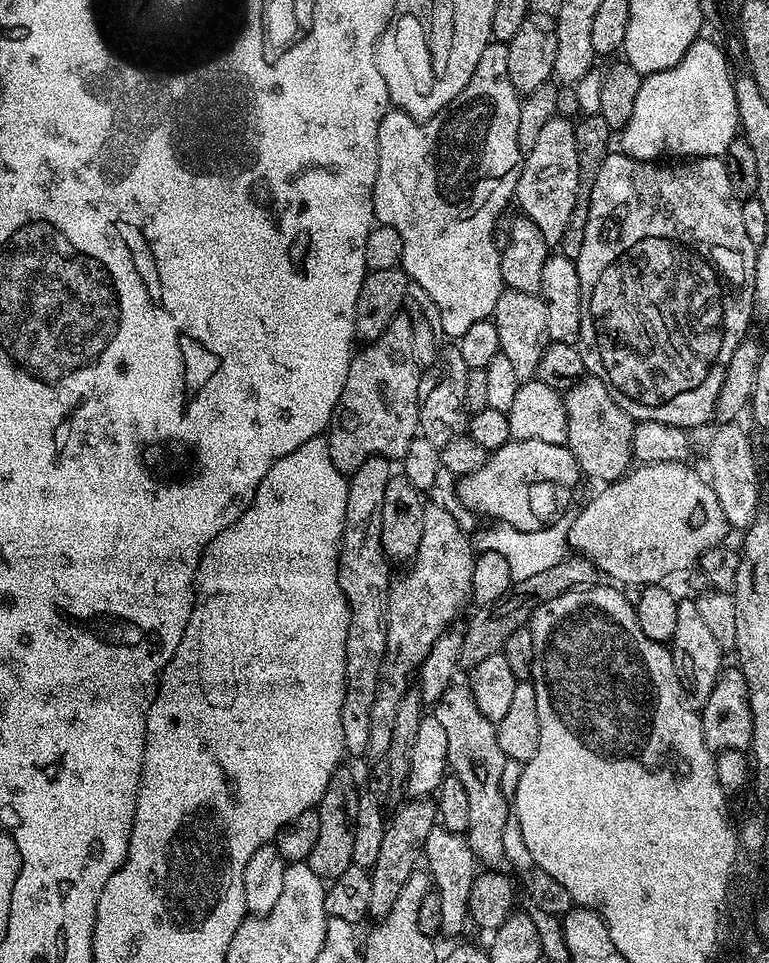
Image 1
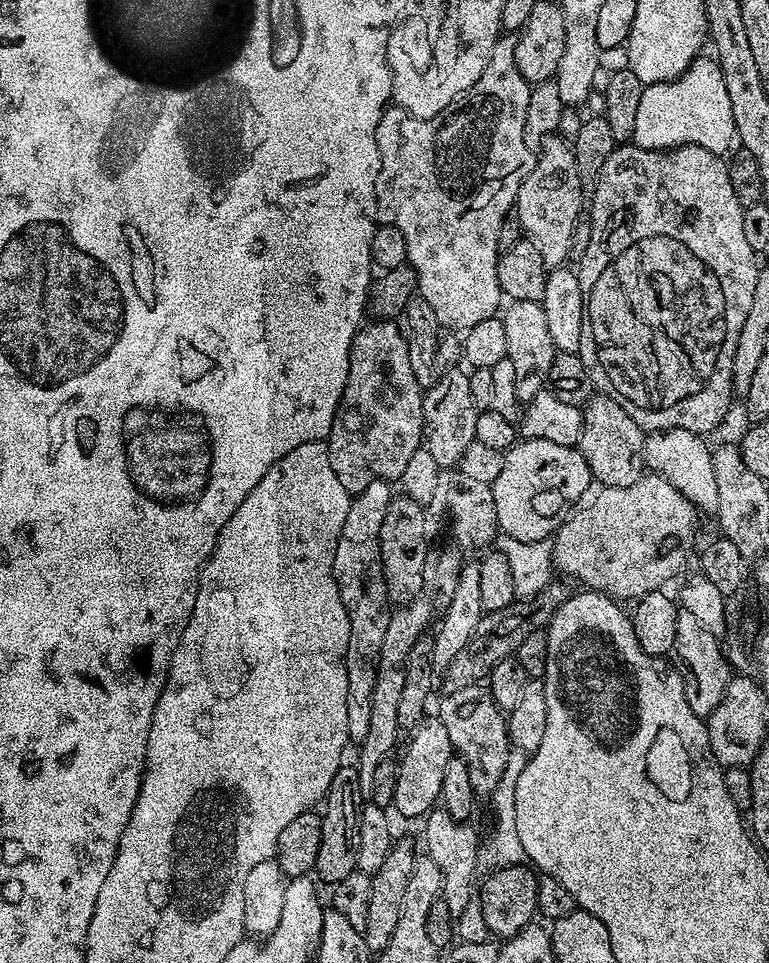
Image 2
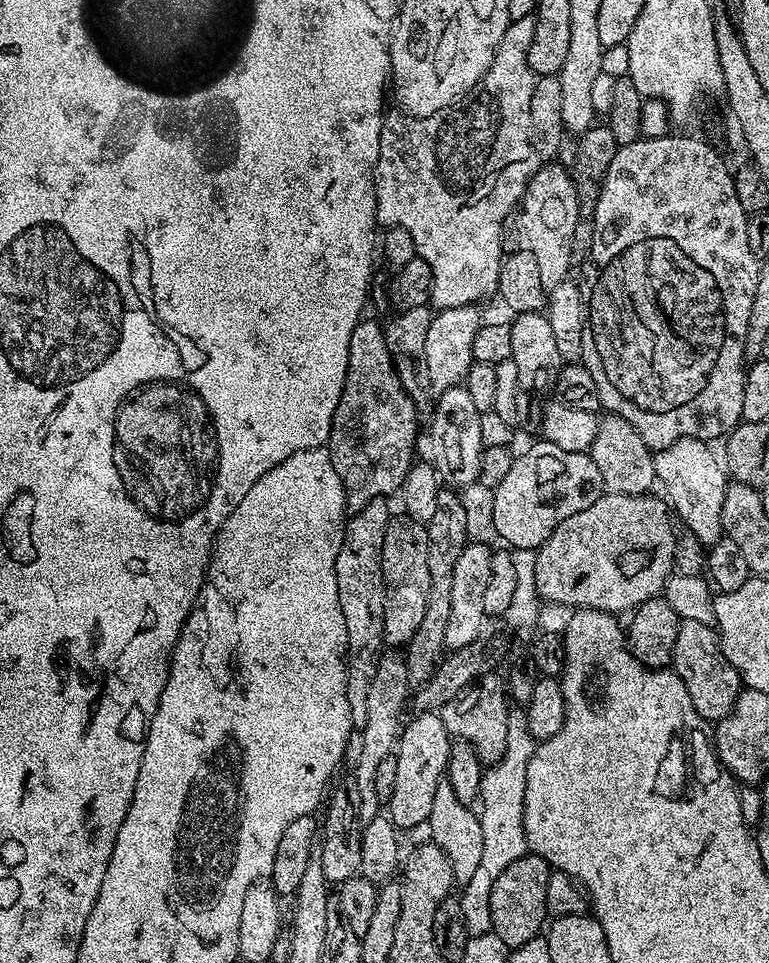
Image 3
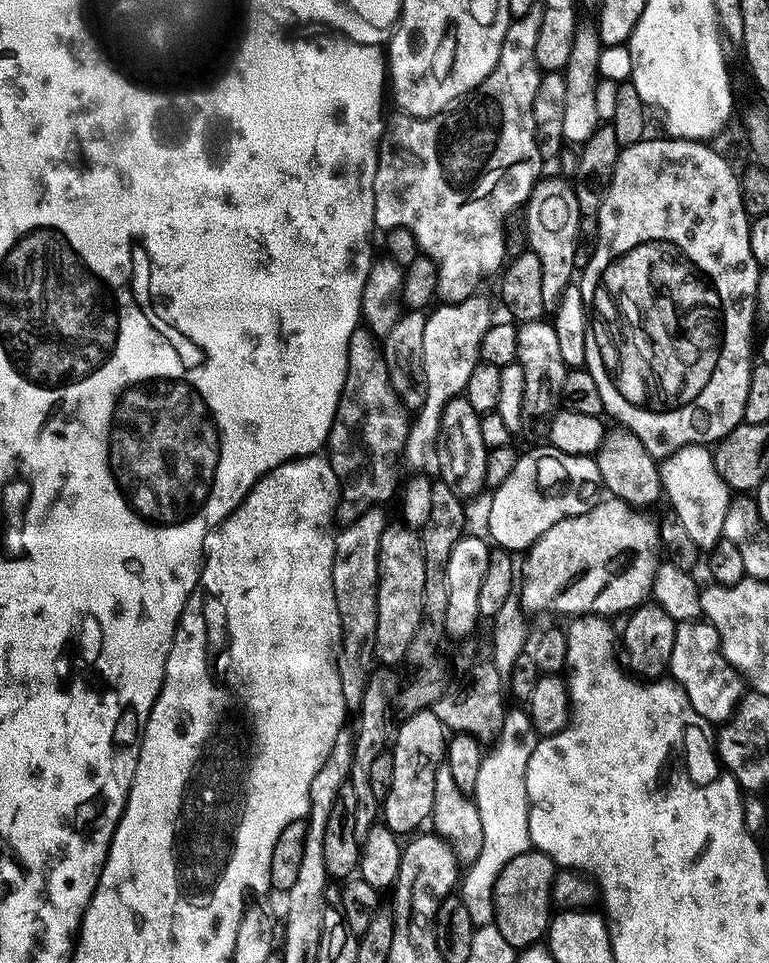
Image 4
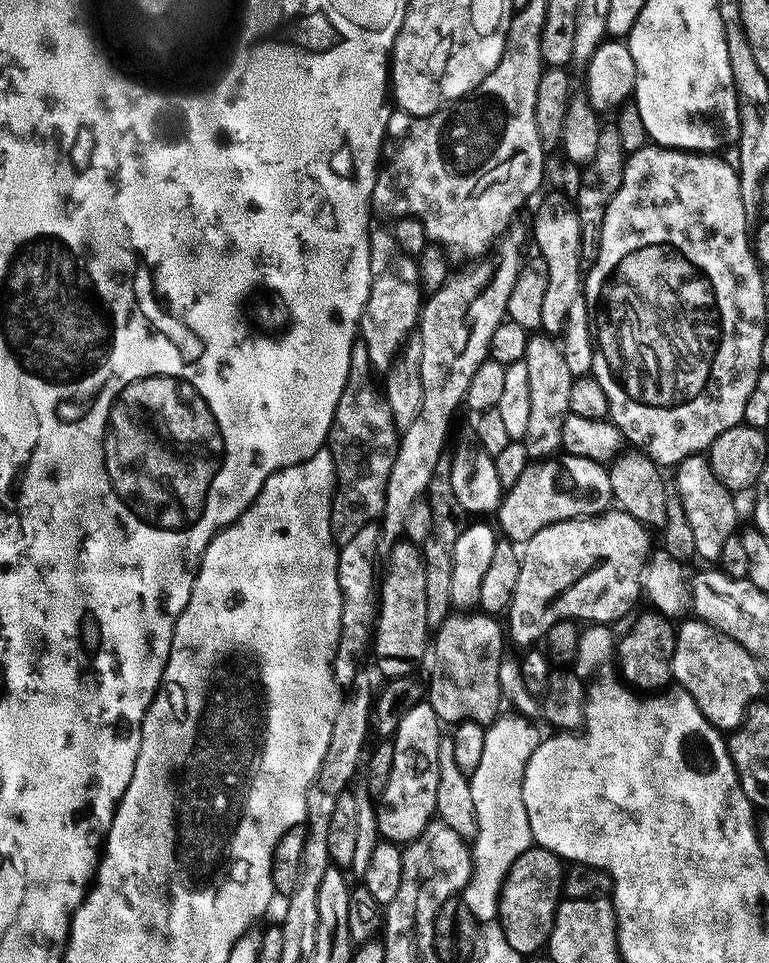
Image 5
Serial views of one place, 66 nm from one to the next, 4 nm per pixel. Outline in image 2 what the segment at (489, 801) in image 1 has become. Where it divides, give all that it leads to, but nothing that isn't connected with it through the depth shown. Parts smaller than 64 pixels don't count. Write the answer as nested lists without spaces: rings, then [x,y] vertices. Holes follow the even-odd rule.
[[[483,683],[466,686],[456,693],[443,697],[438,719],[446,726],[455,755],[462,758],[470,774],[470,786],[474,786],[477,797],[492,796],[506,770],[510,753],[508,721],[505,713],[494,702],[492,693]]]

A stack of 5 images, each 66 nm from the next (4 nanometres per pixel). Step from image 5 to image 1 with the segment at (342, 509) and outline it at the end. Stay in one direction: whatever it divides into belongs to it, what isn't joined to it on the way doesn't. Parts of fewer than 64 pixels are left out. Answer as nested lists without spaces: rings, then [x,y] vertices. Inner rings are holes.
[[[407,314],[398,315],[392,319],[390,326],[386,326],[386,330],[377,340],[364,346],[361,352],[359,349],[352,357],[342,394],[336,403],[332,421],[326,429],[328,449],[334,466],[338,466],[345,474],[351,474],[371,456],[383,456],[392,462],[403,458],[406,450],[410,450],[410,442],[416,439],[420,432],[418,386],[421,373],[422,365],[414,354],[412,319]]]

